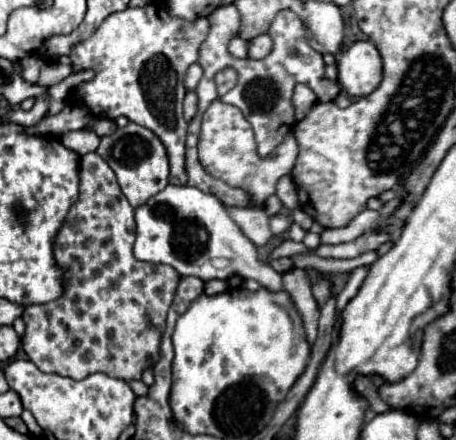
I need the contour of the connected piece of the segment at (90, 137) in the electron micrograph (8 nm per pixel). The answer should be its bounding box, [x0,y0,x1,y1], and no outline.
[58,131,100,155]

